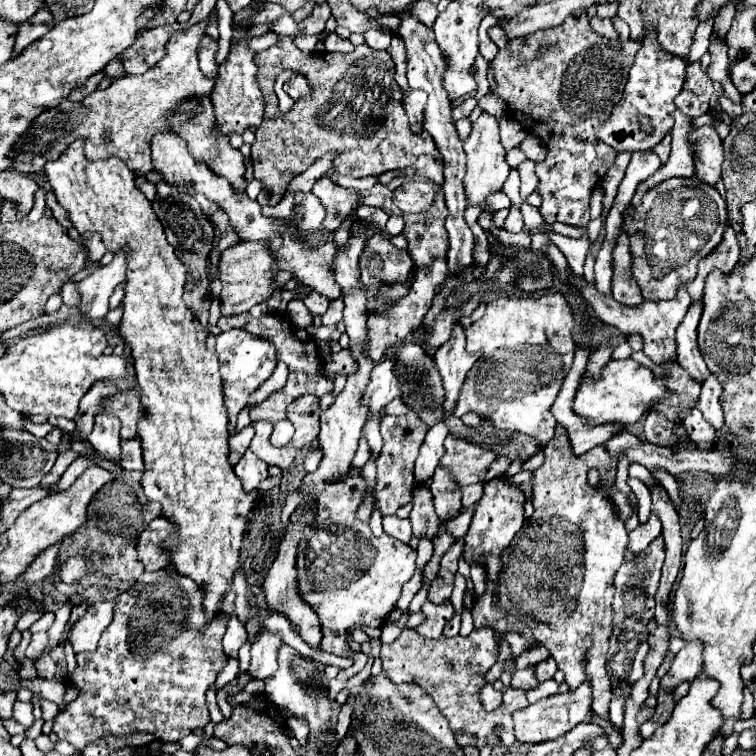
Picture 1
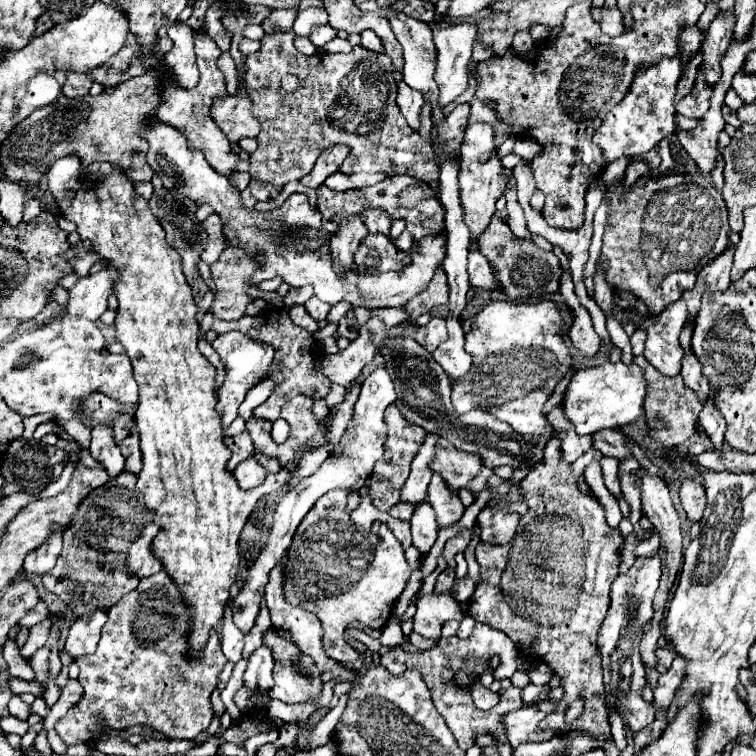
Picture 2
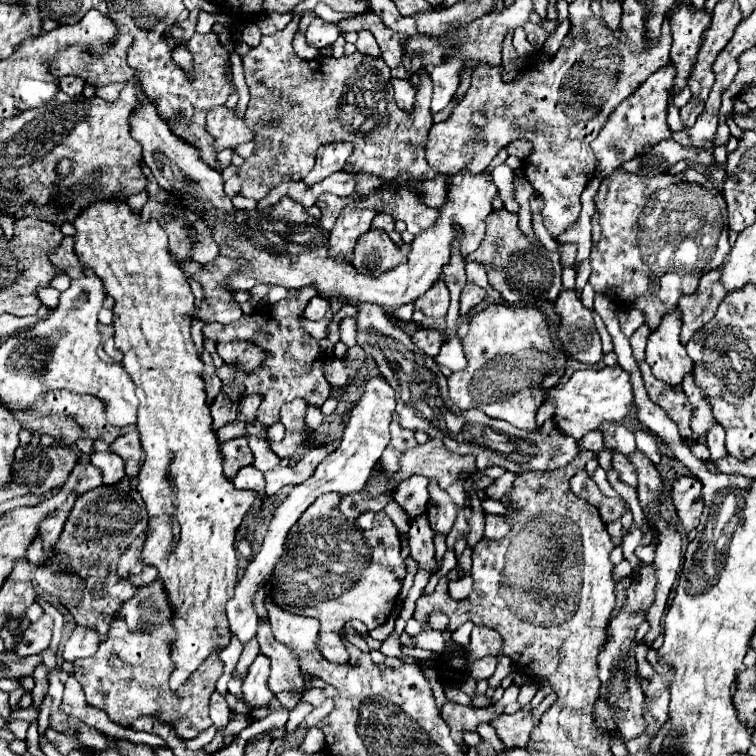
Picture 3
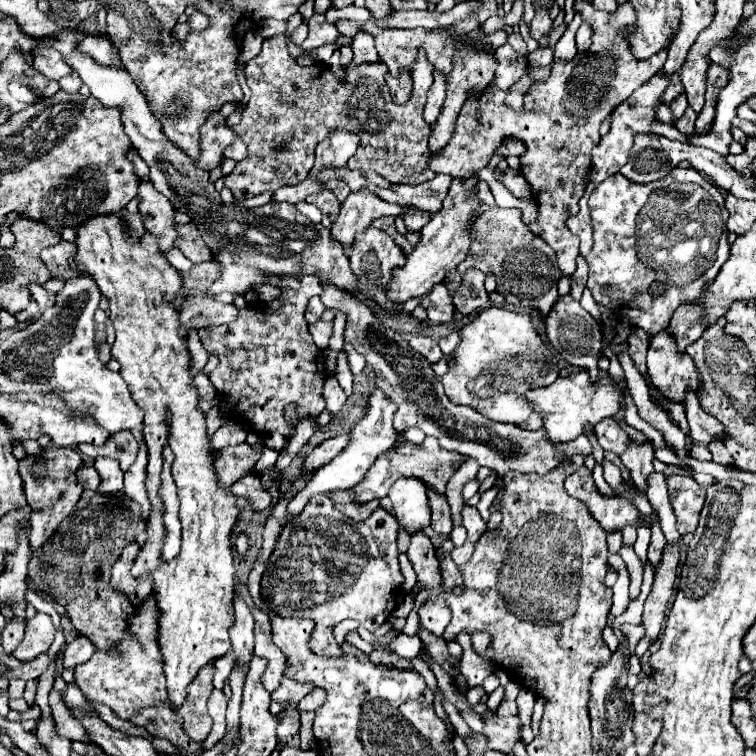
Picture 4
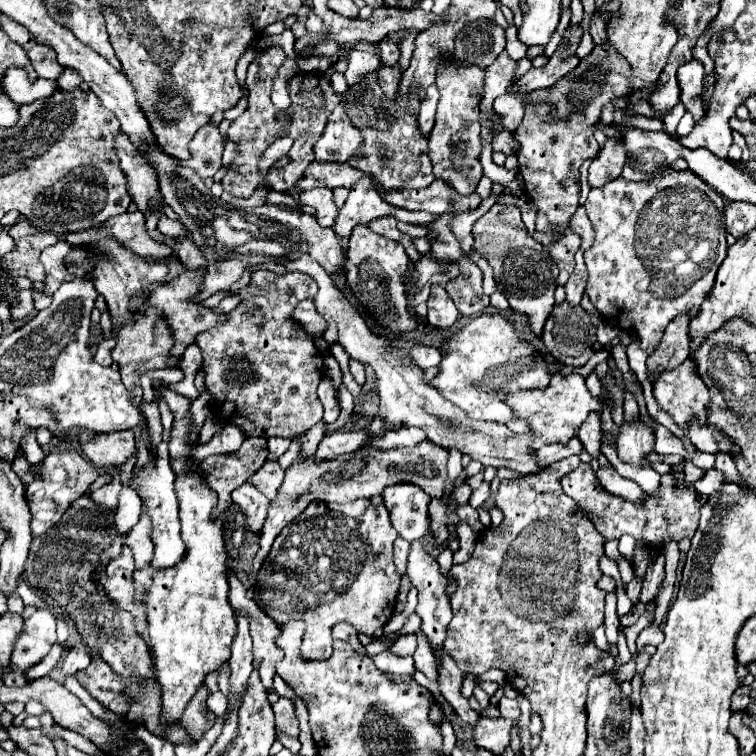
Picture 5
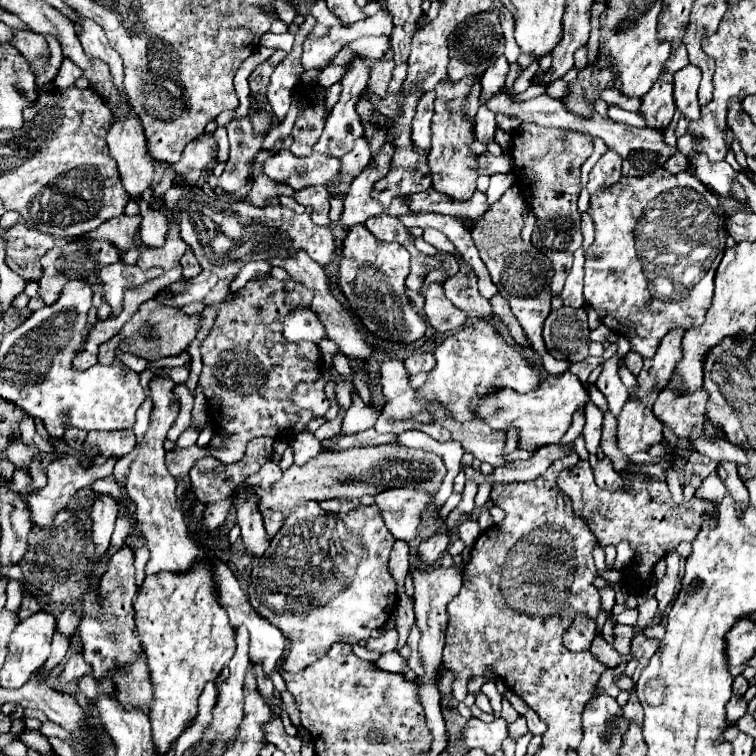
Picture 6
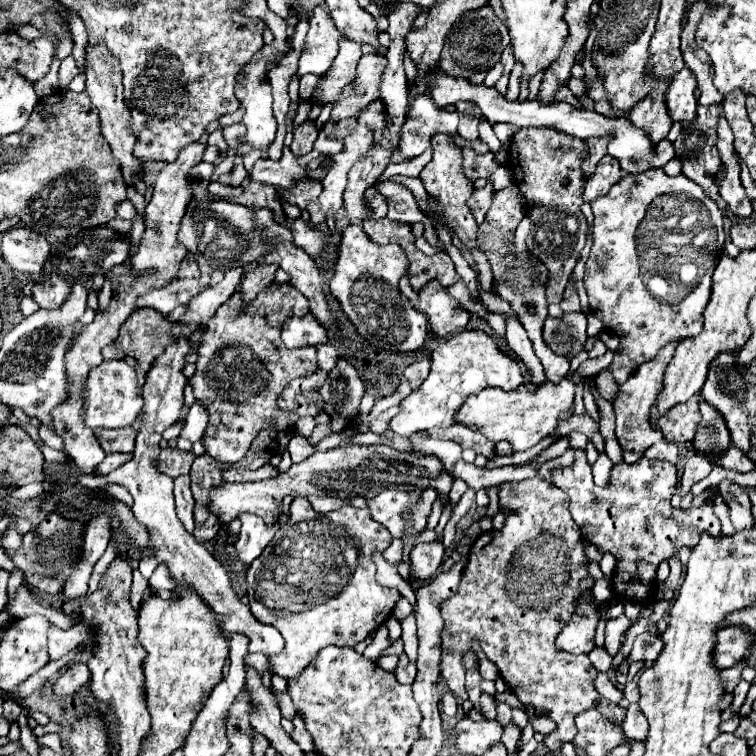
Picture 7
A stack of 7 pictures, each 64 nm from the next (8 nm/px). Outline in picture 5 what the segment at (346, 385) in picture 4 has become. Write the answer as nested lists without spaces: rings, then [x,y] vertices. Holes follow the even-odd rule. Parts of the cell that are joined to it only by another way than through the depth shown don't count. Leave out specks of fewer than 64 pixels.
[[[344,382],[340,384],[338,394],[340,394],[342,412],[340,412],[340,416],[338,416],[338,420],[336,420],[336,422],[332,422],[332,424],[328,424],[328,426],[326,426],[326,432],[334,432],[334,430],[338,430],[338,428],[340,428],[340,426],[348,420],[348,416],[350,416],[350,414],[352,414],[352,410],[354,410],[354,400],[352,400],[352,394],[350,394],[350,390],[346,388],[346,384],[344,384]]]

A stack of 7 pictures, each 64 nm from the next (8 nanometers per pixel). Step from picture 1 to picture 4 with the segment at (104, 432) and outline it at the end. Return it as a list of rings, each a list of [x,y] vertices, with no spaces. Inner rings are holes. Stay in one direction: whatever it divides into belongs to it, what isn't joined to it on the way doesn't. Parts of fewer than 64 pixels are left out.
[[[96,458],[94,468],[102,476],[98,492],[102,492],[102,494],[118,494],[118,492],[122,492],[124,472],[116,464],[116,460],[112,460],[112,458]]]

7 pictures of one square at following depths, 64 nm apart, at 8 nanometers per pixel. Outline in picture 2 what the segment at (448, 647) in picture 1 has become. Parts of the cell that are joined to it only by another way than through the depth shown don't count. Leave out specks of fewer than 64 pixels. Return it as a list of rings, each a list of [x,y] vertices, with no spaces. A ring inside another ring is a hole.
[[[476,624],[468,640],[460,638],[440,638],[432,648],[418,650],[416,654],[406,652],[402,646],[394,646],[390,652],[382,654],[382,666],[388,668],[394,676],[404,674],[406,670],[418,670],[424,676],[424,682],[428,684],[428,690],[432,692],[432,700],[436,704],[436,710],[444,716],[448,728],[452,728],[452,734],[462,750],[468,750],[476,744],[476,738],[482,734],[488,734],[486,726],[486,712],[478,710],[472,702],[472,684],[480,678],[484,670],[488,670],[488,660],[494,654],[500,654],[502,648],[514,648],[518,654],[518,648],[512,644],[512,640],[490,626]]]

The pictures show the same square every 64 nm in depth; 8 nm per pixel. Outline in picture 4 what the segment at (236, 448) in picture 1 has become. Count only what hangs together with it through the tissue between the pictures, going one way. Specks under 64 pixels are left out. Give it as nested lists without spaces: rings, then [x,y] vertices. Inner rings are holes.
[[[242,444],[234,454],[224,454],[224,452],[218,452],[216,454],[216,470],[218,470],[218,476],[220,476],[220,486],[228,488],[232,486],[240,476],[246,474],[246,470],[254,470],[254,464],[258,460],[258,454]]]

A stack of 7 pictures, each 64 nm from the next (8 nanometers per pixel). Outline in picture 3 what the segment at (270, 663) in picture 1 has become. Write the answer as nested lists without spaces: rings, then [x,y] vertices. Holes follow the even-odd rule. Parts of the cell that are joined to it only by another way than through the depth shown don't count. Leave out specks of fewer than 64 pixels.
[[[258,654],[256,660],[250,664],[242,684],[242,696],[250,708],[268,706],[268,702],[274,698],[274,694],[268,688],[268,672],[270,672],[268,656]]]

